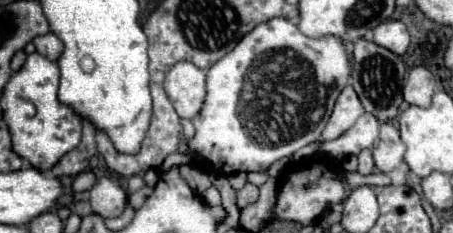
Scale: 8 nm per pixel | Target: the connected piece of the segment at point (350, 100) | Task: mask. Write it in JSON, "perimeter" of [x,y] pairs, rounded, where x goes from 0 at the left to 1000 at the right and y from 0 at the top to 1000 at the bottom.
{"perimeter":[[[768,365],[742,425],[733,502],[720,536],[720,554],[711,562],[711,605],[733,605],[733,597],[751,588],[759,562],[768,562],[786,528],[786,511],[799,485],[804,485],[804,459],[799,459],[786,391]]]}

